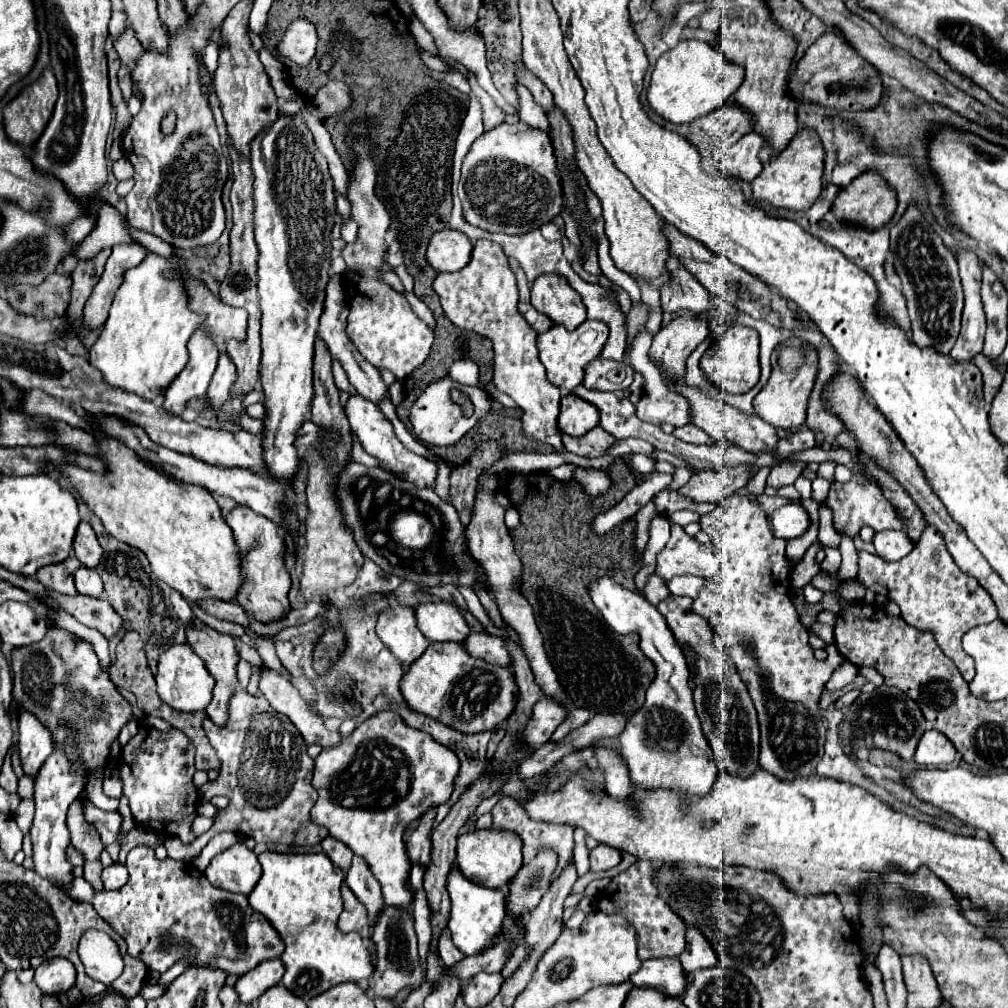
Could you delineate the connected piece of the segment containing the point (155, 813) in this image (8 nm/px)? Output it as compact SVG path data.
M140 727L138 735L122 749L120 777L124 795L128 797L134 821L142 827L158 829L162 833L188 833L192 817L196 817L198 793L192 783L194 775L194 747L188 737L170 729L168 733Z

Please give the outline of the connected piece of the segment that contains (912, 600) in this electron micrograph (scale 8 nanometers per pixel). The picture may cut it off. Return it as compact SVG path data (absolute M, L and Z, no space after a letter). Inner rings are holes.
M926 527L914 549L904 559L894 563L884 563L878 555L858 551L858 581L876 595L884 595L888 601L898 603L906 623L918 629L938 631L940 649L956 663L962 677L972 681L974 659L964 653L962 635L976 625L998 619L998 611L988 591L984 591L974 577L964 575L954 563L940 533Z

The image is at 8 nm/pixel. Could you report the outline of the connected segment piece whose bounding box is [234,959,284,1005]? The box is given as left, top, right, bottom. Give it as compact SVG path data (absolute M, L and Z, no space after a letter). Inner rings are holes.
M272 959L266 963L260 963L258 967L250 969L244 977L240 977L234 985L238 999L246 1005L256 1003L256 999L270 987L278 985L284 975L284 965L280 959Z

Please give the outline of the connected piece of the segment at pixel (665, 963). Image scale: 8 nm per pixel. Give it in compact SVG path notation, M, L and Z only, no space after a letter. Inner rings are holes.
M654 957L644 961L630 981L634 987L652 987L670 997L680 997L686 989L682 965L674 957Z

